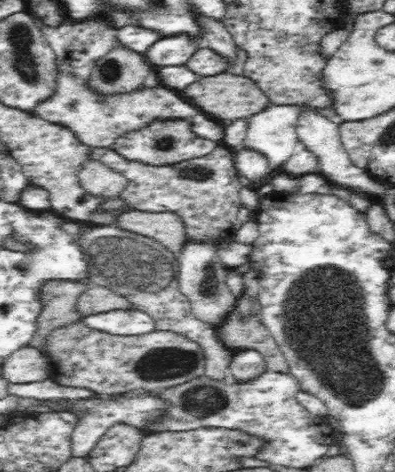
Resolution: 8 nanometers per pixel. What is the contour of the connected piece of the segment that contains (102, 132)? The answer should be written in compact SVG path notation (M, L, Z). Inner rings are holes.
M61 73L56 96L40 106L37 116L69 129L77 140L91 149L109 149L117 144L121 137L144 132L155 124L165 124L169 121L189 122L190 118L200 113L199 110L193 110L193 105L189 102L181 102L182 97L175 94L177 93L172 90L161 88L159 84L156 88L145 88L143 92L133 93L132 96L117 97L111 105L101 105L101 101L97 100L89 89L85 89L85 81Z

